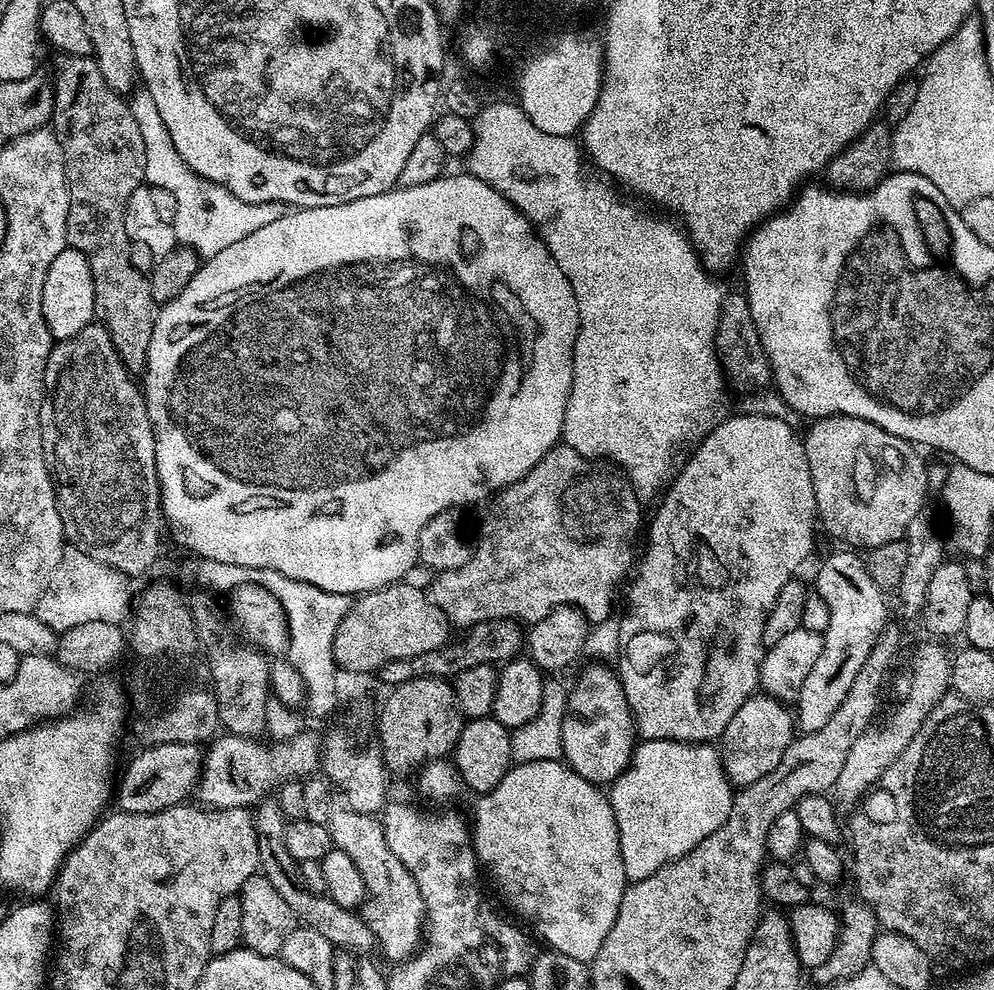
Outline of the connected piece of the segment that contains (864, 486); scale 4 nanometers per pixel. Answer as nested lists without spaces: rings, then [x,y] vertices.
[[[821,416],[813,419],[812,424],[808,428],[808,433],[803,433],[804,449],[806,450],[806,462],[810,466],[810,478],[814,482],[814,498],[816,499],[816,515],[819,523],[833,536],[836,540],[841,540],[841,545],[851,546],[856,550],[871,550],[882,546],[886,542],[894,542],[895,540],[905,539],[910,522],[914,522],[914,518],[919,512],[925,511],[926,504],[924,499],[928,496],[928,468],[924,465],[924,460],[919,456],[917,449],[908,441],[898,438],[894,434],[890,434],[886,430],[882,430],[878,426],[874,426],[874,422],[866,422],[862,418],[854,418],[853,416]]]

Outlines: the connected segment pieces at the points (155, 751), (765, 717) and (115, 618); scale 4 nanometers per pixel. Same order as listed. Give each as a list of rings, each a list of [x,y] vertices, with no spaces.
[[[161,743],[142,749],[130,762],[124,777],[118,780],[119,811],[128,813],[156,813],[183,803],[191,791],[195,791],[203,768],[203,749],[192,743]]]
[[[754,694],[742,702],[742,706],[738,706],[734,718],[730,718],[718,741],[720,760],[728,781],[741,789],[758,782],[758,778],[766,778],[766,774],[770,774],[770,770],[782,762],[782,754],[786,754],[793,739],[794,716],[789,705],[767,694]]]
[[[68,544],[64,547],[62,560],[58,569],[54,570],[49,586],[36,603],[34,615],[58,634],[87,622],[100,621],[121,625],[132,612],[132,584],[133,581],[124,572],[116,571]]]

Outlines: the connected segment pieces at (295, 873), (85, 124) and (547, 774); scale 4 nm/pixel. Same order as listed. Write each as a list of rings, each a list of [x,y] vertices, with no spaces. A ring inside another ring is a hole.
[[[264,798],[255,805],[254,815],[258,834],[259,871],[268,879],[270,886],[278,890],[278,895],[285,900],[286,906],[290,906],[297,921],[305,928],[318,930],[318,934],[322,934],[322,938],[326,938],[337,949],[357,954],[371,953],[371,948],[377,947],[374,934],[353,909],[338,906],[338,902],[331,900],[327,894],[313,891],[311,887],[300,888],[301,865],[288,849],[288,843],[284,837],[286,818],[282,814],[279,803],[275,799]]]
[[[57,55],[56,76],[52,80],[52,97],[54,98],[54,110],[52,111],[51,127],[54,129],[60,145],[64,151],[64,173],[68,179],[68,213],[66,214],[66,238],[68,247],[86,254],[86,262],[90,262],[90,274],[94,278],[94,306],[96,307],[95,319],[103,324],[104,329],[112,335],[114,350],[118,350],[118,358],[124,363],[124,369],[133,374],[143,373],[148,361],[148,351],[150,350],[150,334],[154,334],[154,322],[158,305],[150,294],[150,282],[145,273],[139,272],[130,264],[130,254],[128,253],[129,238],[126,234],[126,201],[130,199],[130,194],[138,190],[145,183],[144,171],[146,170],[146,149],[142,142],[141,131],[138,130],[138,122],[134,120],[134,114],[129,108],[129,101],[121,93],[110,90],[106,86],[106,78],[102,78],[102,70],[98,70],[95,59],[92,56],[65,56]]]
[[[543,760],[542,762],[530,762],[523,765],[524,784],[520,780],[512,780],[511,775],[504,776],[498,786],[494,786],[492,792],[483,793],[476,804],[476,809],[470,815],[470,827],[472,830],[472,844],[476,848],[476,859],[492,875],[494,883],[500,887],[504,900],[521,916],[521,921],[528,920],[527,927],[537,937],[545,940],[547,947],[554,952],[566,954],[566,958],[578,958],[590,962],[598,954],[598,949],[610,934],[610,926],[614,926],[614,918],[618,918],[618,906],[622,906],[622,894],[629,878],[622,866],[622,854],[620,853],[620,839],[618,838],[618,826],[614,818],[614,810],[610,806],[607,795],[597,785],[591,784],[586,778],[582,778],[571,768],[565,766],[560,760]]]

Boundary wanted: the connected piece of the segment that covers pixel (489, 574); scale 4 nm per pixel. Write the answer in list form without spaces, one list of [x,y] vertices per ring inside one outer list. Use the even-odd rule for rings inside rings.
[[[560,442],[521,480],[495,493],[488,506],[488,513],[480,524],[480,537],[474,540],[470,562],[458,566],[458,570],[441,572],[432,581],[431,598],[453,625],[512,620],[531,626],[563,604],[582,609],[589,625],[600,624],[613,615],[612,599],[616,596],[616,587],[628,571],[633,571],[638,556],[636,535],[642,532],[642,501],[627,474],[617,464],[603,458],[583,456]]]

